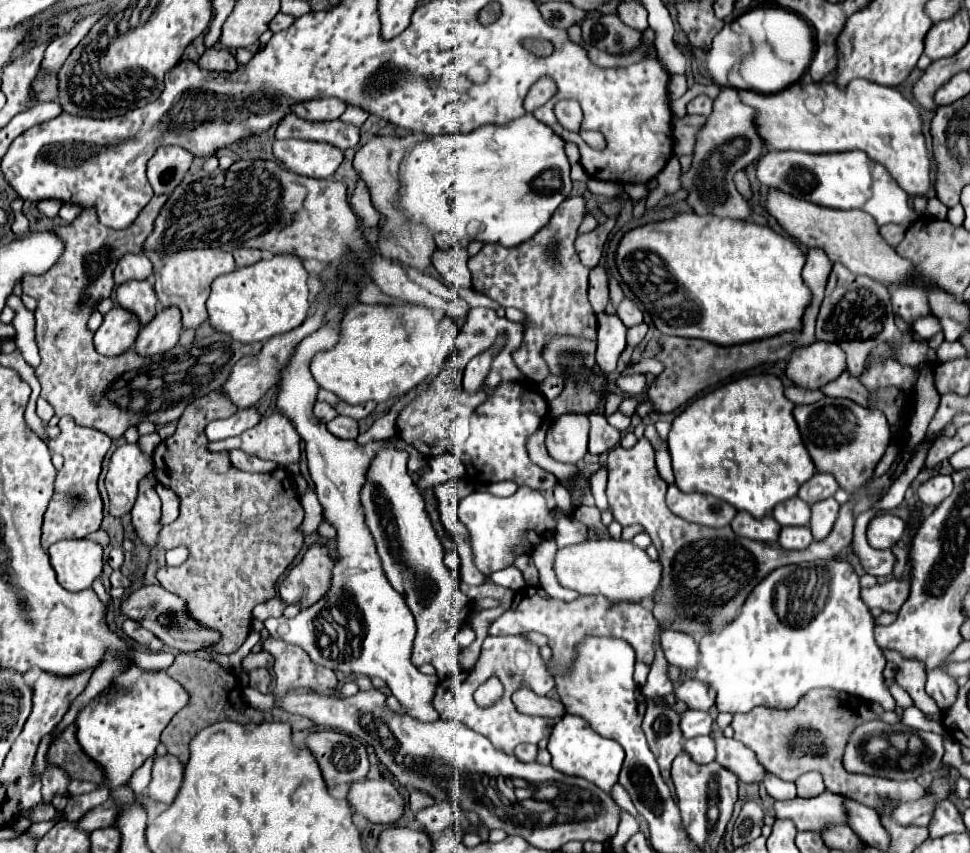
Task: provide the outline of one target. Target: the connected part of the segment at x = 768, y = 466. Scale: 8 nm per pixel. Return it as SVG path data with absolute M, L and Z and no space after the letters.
M753 374L753 376L745 376L745 378L739 378L739 380L733 380L721 388L715 388L711 390L709 394L701 396L699 400L695 400L693 404L689 404L675 420L673 420L673 426L671 426L671 432L669 432L669 454L671 454L671 460L673 460L673 474L675 474L675 484L681 492L701 492L701 494L711 494L727 504L731 504L733 508L737 510L745 510L749 512L753 518L763 518L767 514L771 514L771 510L779 504L779 502L785 502L793 496L797 496L799 488L803 482L807 482L817 470L815 470L815 464L807 452L807 448L803 446L803 440L801 440L801 434L799 434L799 428L797 428L797 422L793 418L793 406L785 396L783 396L783 384L777 376L773 374Z

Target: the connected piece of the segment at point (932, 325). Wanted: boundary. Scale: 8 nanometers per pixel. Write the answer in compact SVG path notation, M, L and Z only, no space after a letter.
M925 316L925 318L921 318L913 324L913 330L919 338L931 338L937 332L941 332L941 324L939 324L939 320L935 320L931 316Z

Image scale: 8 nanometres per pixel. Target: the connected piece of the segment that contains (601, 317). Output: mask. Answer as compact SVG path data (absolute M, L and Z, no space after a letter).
M597 314L597 366L609 374L615 370L621 352L625 350L627 328L617 314Z

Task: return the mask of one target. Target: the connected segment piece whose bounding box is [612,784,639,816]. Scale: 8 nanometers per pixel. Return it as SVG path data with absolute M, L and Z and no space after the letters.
M615 786L613 787L612 797L615 800L615 802L624 810L631 812L633 816L639 816L639 812L635 810L635 806L633 806L633 802L631 802L631 798L621 786Z

